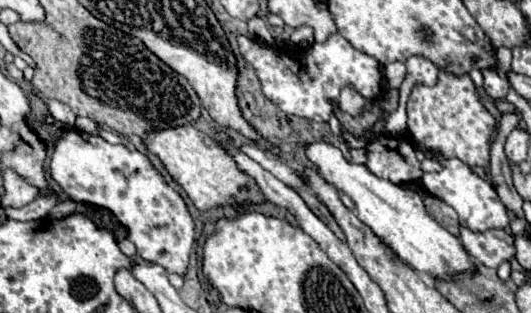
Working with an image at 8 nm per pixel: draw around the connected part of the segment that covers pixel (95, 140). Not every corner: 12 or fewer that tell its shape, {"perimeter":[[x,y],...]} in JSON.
{"perimeter":[[77,128],[51,154],[75,202],[185,276],[195,222],[149,158]]}

